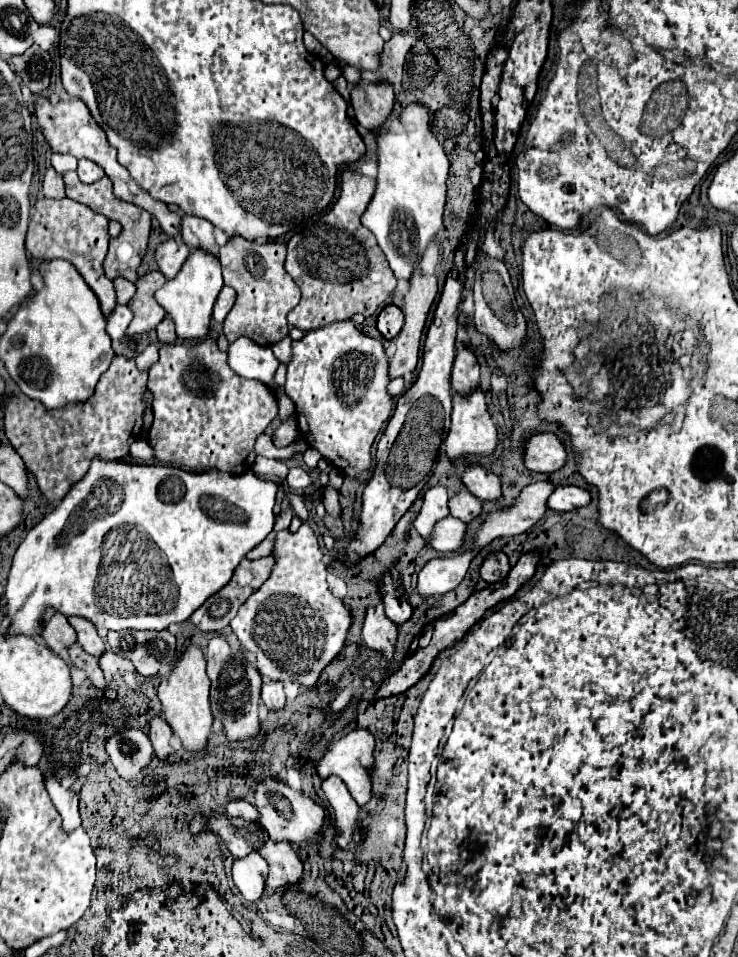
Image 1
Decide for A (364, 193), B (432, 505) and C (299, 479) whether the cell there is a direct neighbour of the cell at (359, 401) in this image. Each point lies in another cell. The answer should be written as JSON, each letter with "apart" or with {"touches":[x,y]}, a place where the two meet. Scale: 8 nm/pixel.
{"A":{"touches":[329,324]},"B":"apart","C":"apart"}

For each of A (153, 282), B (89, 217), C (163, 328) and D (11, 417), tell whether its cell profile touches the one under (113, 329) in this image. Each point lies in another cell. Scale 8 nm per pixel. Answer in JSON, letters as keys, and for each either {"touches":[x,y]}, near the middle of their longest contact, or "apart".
{"A":{"touches":[129,322]},"B":{"touches":[111,311]},"C":"apart","D":{"touches":[126,355]}}

